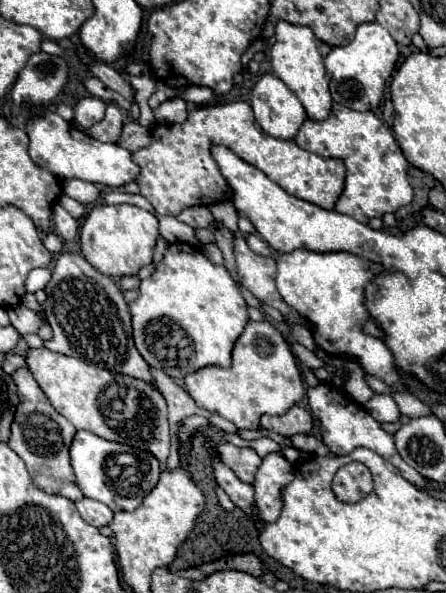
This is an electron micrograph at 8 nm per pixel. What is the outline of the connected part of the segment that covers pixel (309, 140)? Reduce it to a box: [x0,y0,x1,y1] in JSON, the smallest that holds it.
[294,104,412,222]

